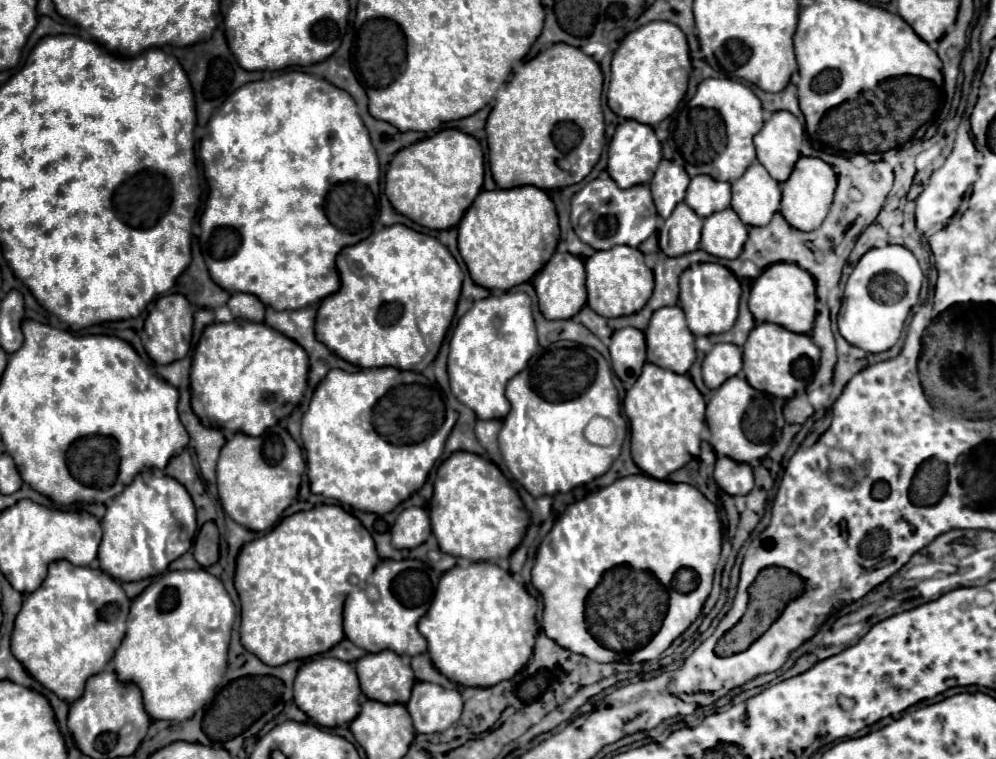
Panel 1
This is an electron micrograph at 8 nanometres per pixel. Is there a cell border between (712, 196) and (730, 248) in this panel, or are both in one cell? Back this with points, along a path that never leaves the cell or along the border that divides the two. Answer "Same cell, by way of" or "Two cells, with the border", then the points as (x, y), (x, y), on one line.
Two cells, with the border (703, 219), (707, 218), (708, 216), (711, 216), (712, 214), (714, 214), (714, 212), (720, 212), (720, 210), (725, 210), (726, 208), (731, 207)

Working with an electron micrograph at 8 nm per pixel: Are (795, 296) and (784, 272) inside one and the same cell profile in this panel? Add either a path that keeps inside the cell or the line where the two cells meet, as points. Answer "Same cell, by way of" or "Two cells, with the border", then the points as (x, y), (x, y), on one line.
Same cell, by way of (792, 284)

